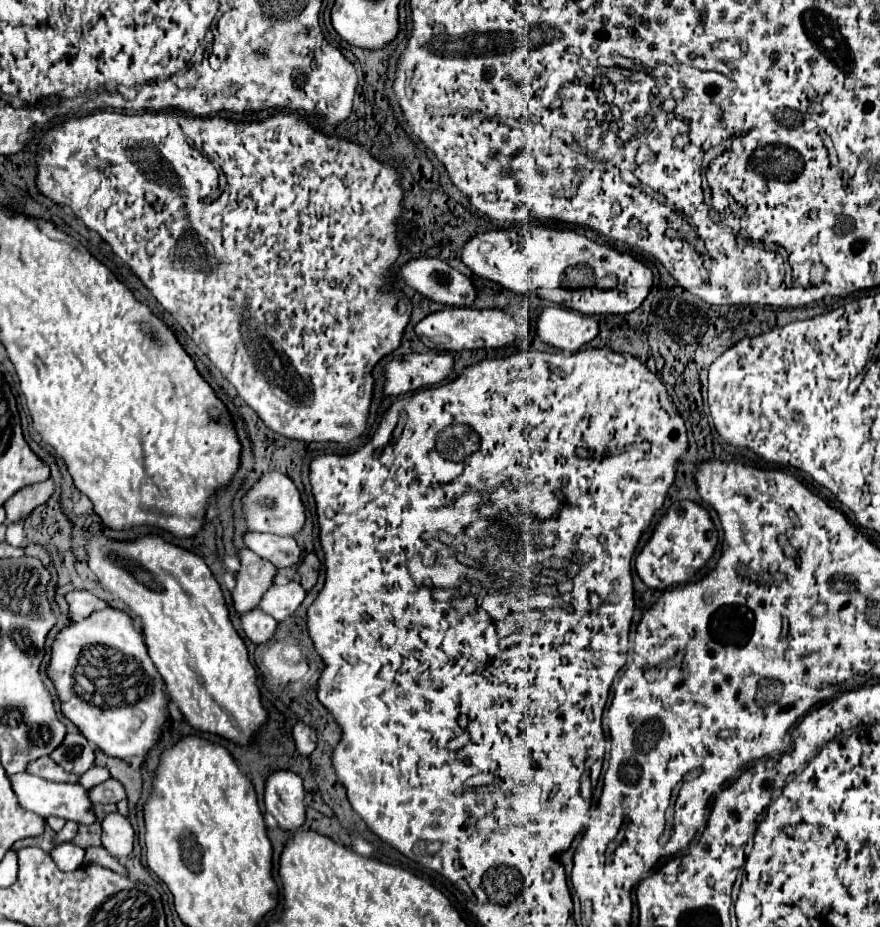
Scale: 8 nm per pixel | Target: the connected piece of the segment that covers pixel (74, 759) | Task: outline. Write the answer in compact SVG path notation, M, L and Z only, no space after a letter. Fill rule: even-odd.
M69 732L61 744L61 748L57 748L51 758L61 764L61 768L65 768L67 772L73 774L83 774L87 772L93 762L95 762L95 752L89 744L89 740L79 734L79 732Z

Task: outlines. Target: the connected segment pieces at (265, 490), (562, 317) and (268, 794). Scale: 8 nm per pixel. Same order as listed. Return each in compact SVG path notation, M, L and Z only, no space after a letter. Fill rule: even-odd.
M281 472L265 474L245 496L245 518L249 530L267 532L277 536L295 536L305 526L305 506L301 502L301 494L291 478Z
M547 308L537 322L537 336L545 344L565 352L577 352L597 334L599 322L593 316L581 316L565 308Z
M273 772L265 784L265 808L287 832L295 832L305 822L305 790L293 772Z

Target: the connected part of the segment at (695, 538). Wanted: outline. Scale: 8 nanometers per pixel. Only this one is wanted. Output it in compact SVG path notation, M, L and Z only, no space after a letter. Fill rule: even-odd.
M691 500L673 502L655 524L653 534L643 550L637 554L635 570L649 588L657 590L689 582L697 574L697 570L703 568L713 556L717 540L717 530L709 518L709 512L701 504L695 504Z

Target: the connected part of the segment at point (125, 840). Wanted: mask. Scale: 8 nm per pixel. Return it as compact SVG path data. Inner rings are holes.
M119 812L109 814L103 820L103 846L119 860L127 858L133 852L135 832L131 822Z

